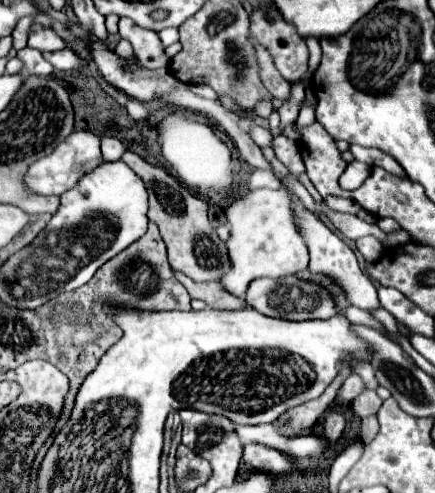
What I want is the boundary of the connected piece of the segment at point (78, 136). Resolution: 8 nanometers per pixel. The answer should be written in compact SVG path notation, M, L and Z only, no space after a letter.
M74 131L64 143L60 143L54 149L54 153L50 153L44 159L38 159L36 163L32 163L24 183L28 183L30 191L42 193L42 195L44 193L46 195L62 195L68 189L76 187L80 177L90 173L92 169L96 169L100 163L104 163L102 153L100 153L100 137L94 135L92 131Z

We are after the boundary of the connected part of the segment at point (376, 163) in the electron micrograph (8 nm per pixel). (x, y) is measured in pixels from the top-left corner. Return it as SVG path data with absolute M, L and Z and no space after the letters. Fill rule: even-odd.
M352 145L350 151L354 153L354 157L356 157L358 161L364 161L364 163L368 163L368 165L372 165L372 167L382 167L384 171L388 171L388 173L392 173L392 175L406 177L404 169L402 169L390 155L382 153L380 149L366 149L366 147L360 147L360 145Z

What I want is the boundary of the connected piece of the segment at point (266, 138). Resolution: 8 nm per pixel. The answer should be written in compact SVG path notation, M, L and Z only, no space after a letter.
M254 127L252 139L254 139L260 147L270 147L270 143L272 143L272 135L270 135L266 129L262 129L262 127Z

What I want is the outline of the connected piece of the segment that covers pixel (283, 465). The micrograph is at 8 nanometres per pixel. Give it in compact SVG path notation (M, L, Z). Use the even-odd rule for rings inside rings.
M244 443L242 461L250 465L254 471L272 473L272 475L288 475L294 471L286 453L268 447L264 443Z

